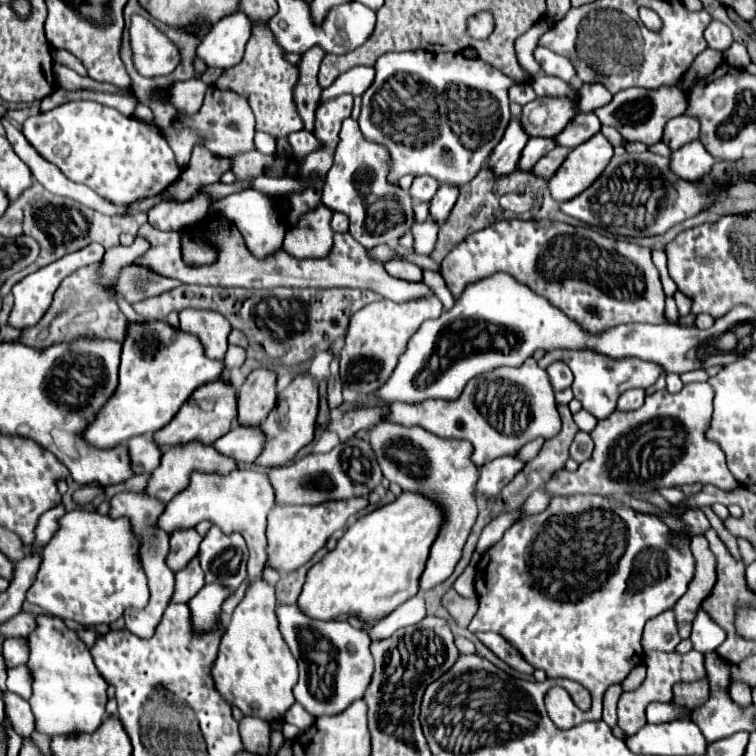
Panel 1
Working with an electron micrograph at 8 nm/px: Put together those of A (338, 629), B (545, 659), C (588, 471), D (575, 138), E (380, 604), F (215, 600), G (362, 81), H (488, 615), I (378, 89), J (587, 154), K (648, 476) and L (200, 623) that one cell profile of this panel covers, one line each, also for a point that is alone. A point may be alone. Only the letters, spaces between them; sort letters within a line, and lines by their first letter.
A
B H
C K
D
E
F L
G
I
J

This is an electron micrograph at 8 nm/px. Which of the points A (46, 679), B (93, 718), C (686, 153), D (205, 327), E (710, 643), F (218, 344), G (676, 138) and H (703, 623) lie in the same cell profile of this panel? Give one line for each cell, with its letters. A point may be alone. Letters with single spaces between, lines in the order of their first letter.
A B
C
D F
E H
G

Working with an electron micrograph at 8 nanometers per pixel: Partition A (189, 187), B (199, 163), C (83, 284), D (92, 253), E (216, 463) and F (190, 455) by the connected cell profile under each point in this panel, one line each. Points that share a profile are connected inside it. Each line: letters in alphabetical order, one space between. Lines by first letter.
A B
C
D
E F

